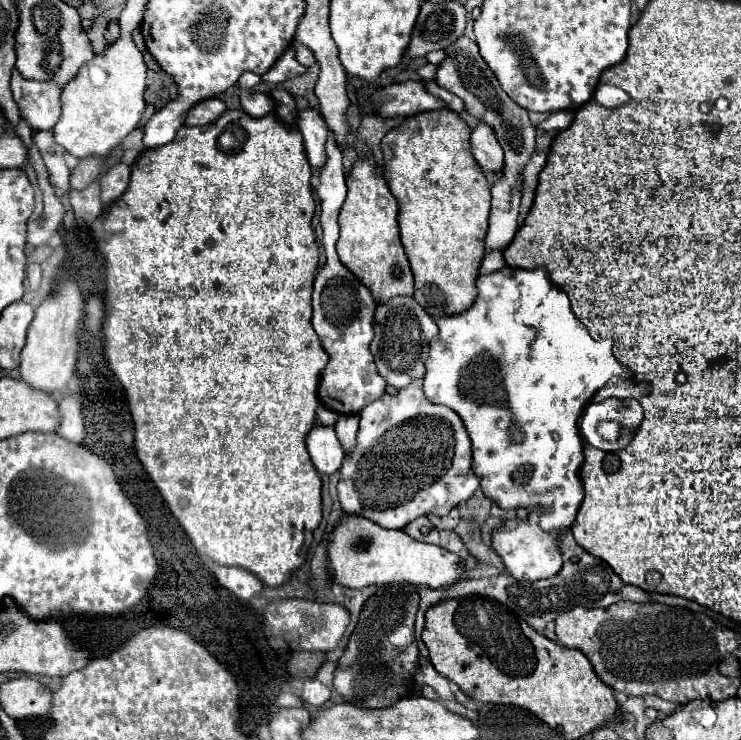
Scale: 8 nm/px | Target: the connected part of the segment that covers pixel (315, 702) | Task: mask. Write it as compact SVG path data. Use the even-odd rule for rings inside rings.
M307 679L303 685L303 693L301 699L313 707L321 707L327 699L331 697L331 689L325 687L323 683L315 681L315 679Z

